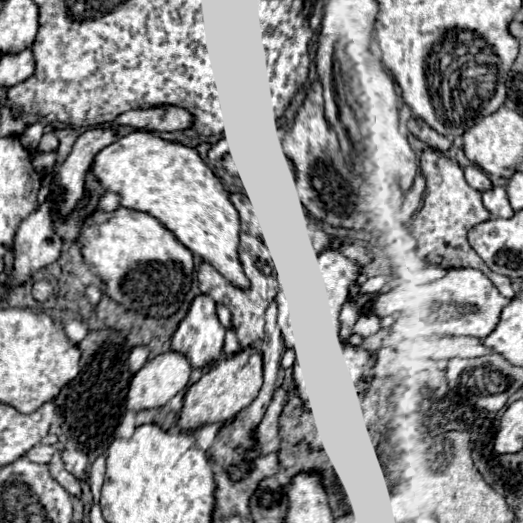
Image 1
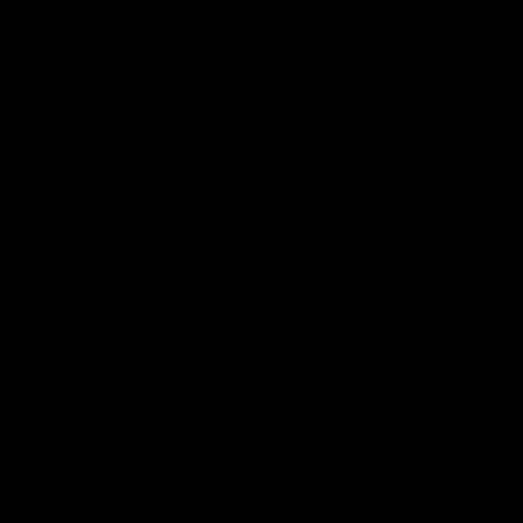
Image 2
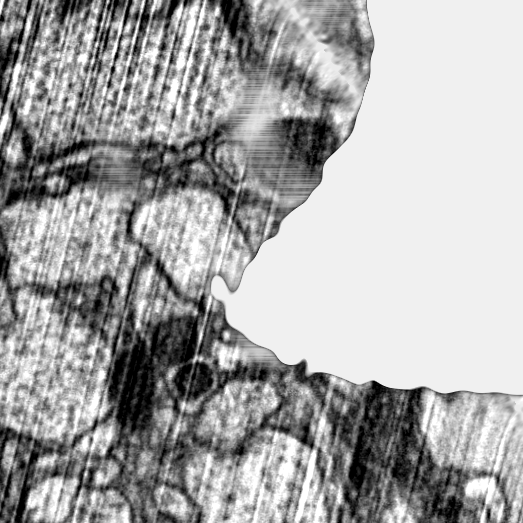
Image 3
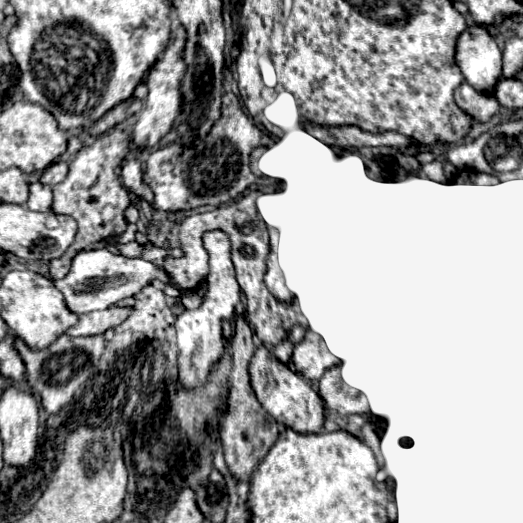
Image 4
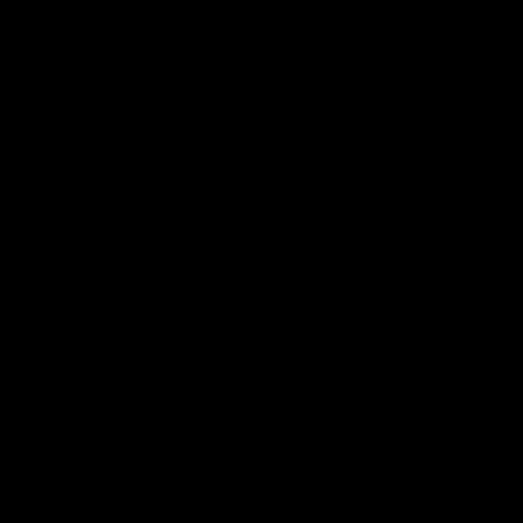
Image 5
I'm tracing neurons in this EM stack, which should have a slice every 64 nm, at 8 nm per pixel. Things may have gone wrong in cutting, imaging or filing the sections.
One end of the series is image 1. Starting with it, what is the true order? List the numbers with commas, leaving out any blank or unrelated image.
1, 4, 3

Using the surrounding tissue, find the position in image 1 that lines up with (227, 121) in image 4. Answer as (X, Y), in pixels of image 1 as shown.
(322, 118)

